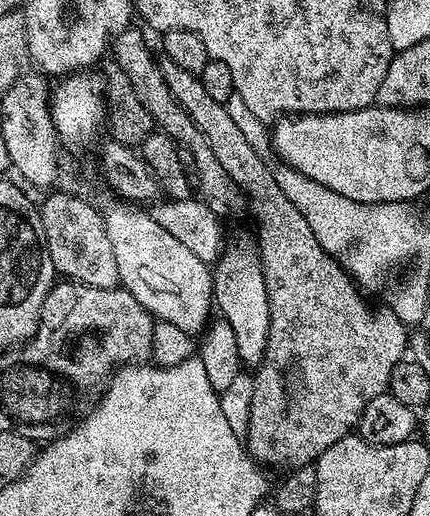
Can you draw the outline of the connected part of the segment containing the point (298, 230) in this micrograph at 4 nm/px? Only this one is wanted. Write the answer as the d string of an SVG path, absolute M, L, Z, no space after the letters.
M164 60L160 62L160 71L166 80L166 88L170 88L176 103L186 111L190 116L190 120L194 120L194 124L198 124L198 132L202 132L202 136L206 136L210 149L214 152L215 158L218 159L218 164L222 164L226 176L230 176L230 180L234 180L234 184L238 184L238 188L244 193L247 209L250 211L250 214L252 210L253 216L256 217L256 226L260 229L258 245L260 248L260 263L264 269L264 279L266 280L268 303L270 304L270 328L268 329L264 359L260 361L259 366L255 367L254 370L253 400L250 401L250 420L246 433L248 455L265 468L272 468L272 466L284 466L283 468L311 466L322 452L326 452L326 448L330 448L330 444L349 437L359 427L360 417L366 408L366 404L370 404L370 400L374 400L374 396L385 393L389 389L388 381L390 380L391 372L400 361L406 358L408 339L410 337L409 327L405 326L402 320L398 320L398 316L391 309L388 309L389 311L371 310L368 307L367 300L360 295L362 293L361 287L357 285L352 275L348 273L347 269L337 259L321 248L318 244L318 236L314 236L314 232L310 232L310 224L306 224L306 216L302 216L302 212L298 212L298 208L294 208L290 196L286 196L286 192L282 192L282 188L278 188L278 180L273 167L268 167L260 159L263 158L261 151L254 149L250 144L250 140L246 140L246 136L242 136L242 128L238 128L238 124L234 124L234 120L230 120L230 112L227 105L212 99L206 93L206 88L202 88L199 77L186 72L186 68L178 68L178 64Z

